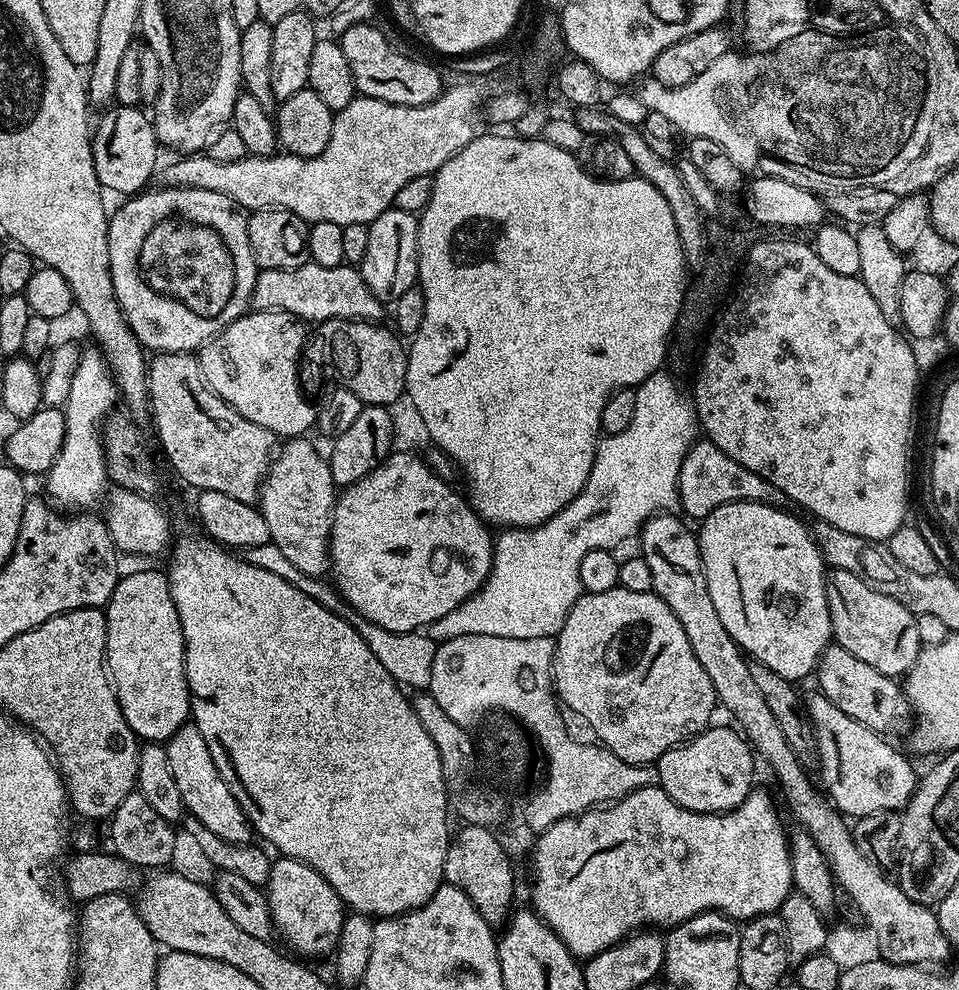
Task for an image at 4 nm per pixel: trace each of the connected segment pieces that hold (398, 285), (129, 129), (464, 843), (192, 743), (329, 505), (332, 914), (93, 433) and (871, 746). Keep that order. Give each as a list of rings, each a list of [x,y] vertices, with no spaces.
[[[394,206],[388,208],[368,225],[370,238],[366,245],[366,258],[358,265],[366,286],[381,302],[395,302],[406,290],[417,287],[418,277],[418,230],[417,217]]]
[[[112,106],[103,113],[105,116],[101,118],[100,125],[95,125],[92,134],[94,170],[101,189],[107,190],[109,193],[111,193],[110,191],[121,192],[122,195],[128,196],[131,192],[140,191],[155,172],[157,175],[156,148],[158,149],[158,141],[156,131],[149,113],[140,111],[139,107]]]
[[[468,822],[460,833],[451,837],[446,862],[444,863],[444,879],[454,885],[470,902],[474,902],[474,910],[482,914],[482,918],[494,930],[507,925],[514,916],[512,903],[516,900],[516,876],[512,873],[514,860],[508,855],[505,845],[500,842],[493,829]]]
[[[185,722],[167,740],[166,758],[170,758],[170,771],[174,773],[174,783],[178,786],[178,794],[182,794],[187,815],[202,822],[206,830],[214,830],[214,834],[235,844],[247,844],[253,839],[254,833],[244,819],[238,798],[234,798],[218,766],[214,766],[210,746],[206,746],[206,738],[202,738],[202,730],[198,730],[195,722]]]
[[[288,438],[283,444],[284,449],[275,453],[258,487],[258,507],[262,518],[266,518],[266,526],[270,526],[271,543],[276,544],[298,566],[302,574],[321,577],[328,564],[328,534],[338,495],[338,486],[332,481],[332,465],[325,457],[324,460],[320,457],[319,450],[308,438]]]
[[[280,858],[275,861],[266,885],[268,910],[272,915],[275,935],[280,935],[290,947],[304,956],[324,956],[335,953],[342,934],[346,905],[339,894],[310,866],[297,860]]]
[[[93,354],[93,356],[88,357],[88,355],[83,359],[80,365],[80,371],[76,373],[74,382],[70,384],[70,394],[68,395],[67,404],[63,405],[62,411],[64,413],[64,421],[66,422],[66,434],[64,435],[64,447],[61,449],[59,456],[55,457],[54,463],[51,465],[52,473],[48,476],[48,488],[56,496],[61,496],[64,500],[92,500],[100,491],[104,488],[104,482],[106,483],[106,469],[104,466],[104,445],[100,442],[100,429],[98,425],[101,423],[103,414],[113,407],[112,399],[117,399],[118,389],[109,373],[106,371],[106,365],[99,355]]]
[[[823,694],[815,695],[806,700],[806,720],[820,755],[819,779],[828,799],[848,818],[865,816],[873,810],[904,809],[918,787],[918,772],[880,737],[877,729],[854,722],[850,714],[842,714]]]

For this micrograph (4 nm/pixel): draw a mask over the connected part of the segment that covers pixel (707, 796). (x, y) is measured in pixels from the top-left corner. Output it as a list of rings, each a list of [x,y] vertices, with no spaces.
[[[709,726],[699,736],[670,749],[666,754],[662,754],[654,765],[659,787],[663,788],[664,793],[674,802],[678,802],[678,806],[689,808],[692,812],[729,812],[754,791],[752,775],[756,772],[756,764],[752,761],[754,753],[751,744],[735,727],[716,727]]]

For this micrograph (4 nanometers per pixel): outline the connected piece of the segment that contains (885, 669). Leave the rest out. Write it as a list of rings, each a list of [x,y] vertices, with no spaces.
[[[831,569],[824,585],[835,643],[850,650],[854,658],[862,658],[862,662],[874,666],[874,670],[893,678],[903,677],[922,651],[916,616],[849,570]]]

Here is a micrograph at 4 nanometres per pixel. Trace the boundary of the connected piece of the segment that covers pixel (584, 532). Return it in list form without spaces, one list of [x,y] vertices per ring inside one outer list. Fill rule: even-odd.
[[[661,370],[654,373],[650,378],[646,378],[635,389],[636,405],[634,406],[634,418],[630,422],[630,426],[626,426],[626,430],[622,430],[622,434],[614,434],[613,436],[604,436],[599,441],[596,449],[596,461],[590,470],[590,478],[586,482],[586,486],[578,495],[564,508],[554,519],[548,520],[547,523],[539,528],[531,530],[510,530],[497,535],[492,546],[492,564],[488,570],[488,576],[485,577],[483,583],[476,592],[473,593],[468,600],[464,600],[454,610],[450,610],[450,614],[442,614],[442,618],[438,618],[433,624],[427,625],[426,633],[429,638],[437,642],[453,640],[454,638],[462,638],[463,636],[493,636],[494,638],[553,638],[560,635],[562,626],[566,622],[566,618],[570,614],[570,610],[574,606],[576,599],[582,595],[580,587],[580,571],[582,570],[582,558],[586,558],[586,554],[590,554],[590,550],[598,550],[606,548],[615,549],[615,544],[620,544],[623,540],[628,540],[632,535],[639,533],[653,517],[661,514],[671,513],[673,510],[679,509],[680,505],[680,471],[682,464],[693,444],[698,439],[698,421],[696,419],[696,405],[686,393],[680,389],[680,384],[674,377],[668,373],[668,370]]]

